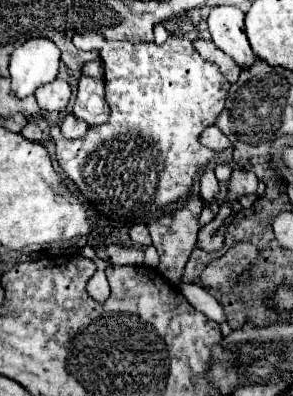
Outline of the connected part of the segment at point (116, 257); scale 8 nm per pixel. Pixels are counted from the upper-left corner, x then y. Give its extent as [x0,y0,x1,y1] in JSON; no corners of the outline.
[104,244,142,266]

